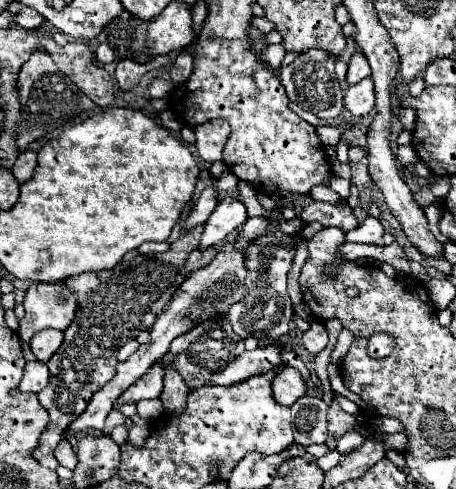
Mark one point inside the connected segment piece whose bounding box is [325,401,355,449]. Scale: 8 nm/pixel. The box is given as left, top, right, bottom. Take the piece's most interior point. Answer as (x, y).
(339, 423)

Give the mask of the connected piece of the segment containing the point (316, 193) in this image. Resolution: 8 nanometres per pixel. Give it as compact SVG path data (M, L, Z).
M324 185L312 188L310 196L313 196L315 200L327 203L341 203L343 201L335 191Z

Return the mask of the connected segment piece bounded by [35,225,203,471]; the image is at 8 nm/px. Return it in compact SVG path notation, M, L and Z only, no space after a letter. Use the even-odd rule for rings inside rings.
M197 225L191 231L181 229L179 239L171 243L169 251L165 253L137 255L131 261L121 261L115 265L115 269L81 273L61 281L75 293L79 309L75 309L75 321L71 321L69 329L65 329L61 347L47 361L51 377L47 387L39 391L39 401L49 411L49 425L41 435L39 447L35 449L35 459L39 459L43 467L53 471L59 467L53 451L63 439L63 431L69 427L69 423L85 411L93 393L115 375L119 347L125 345L125 341L135 339L141 331L151 329L159 313L163 313L167 301L171 301L175 289L179 289L179 285L187 279L185 261L189 253L199 247L201 233L203 225Z

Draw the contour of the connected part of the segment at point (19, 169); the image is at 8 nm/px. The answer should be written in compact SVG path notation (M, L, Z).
M27 149L27 151L23 151L23 153L17 157L17 161L15 161L15 165L13 165L13 175L17 177L19 183L23 183L23 181L27 181L27 179L33 175L35 165L37 165L37 151Z

